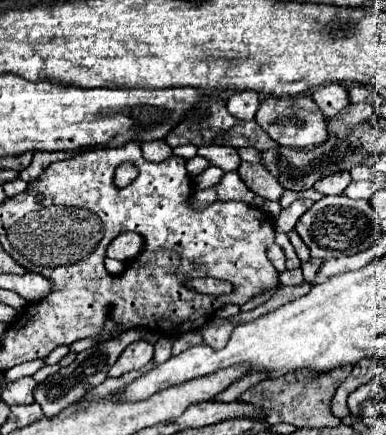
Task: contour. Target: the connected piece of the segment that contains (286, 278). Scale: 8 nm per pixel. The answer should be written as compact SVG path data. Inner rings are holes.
M295 269L295 271L283 271L281 275L279 275L279 279L281 279L281 285L299 285L301 281L303 281L303 275L301 275L301 271L299 269Z

